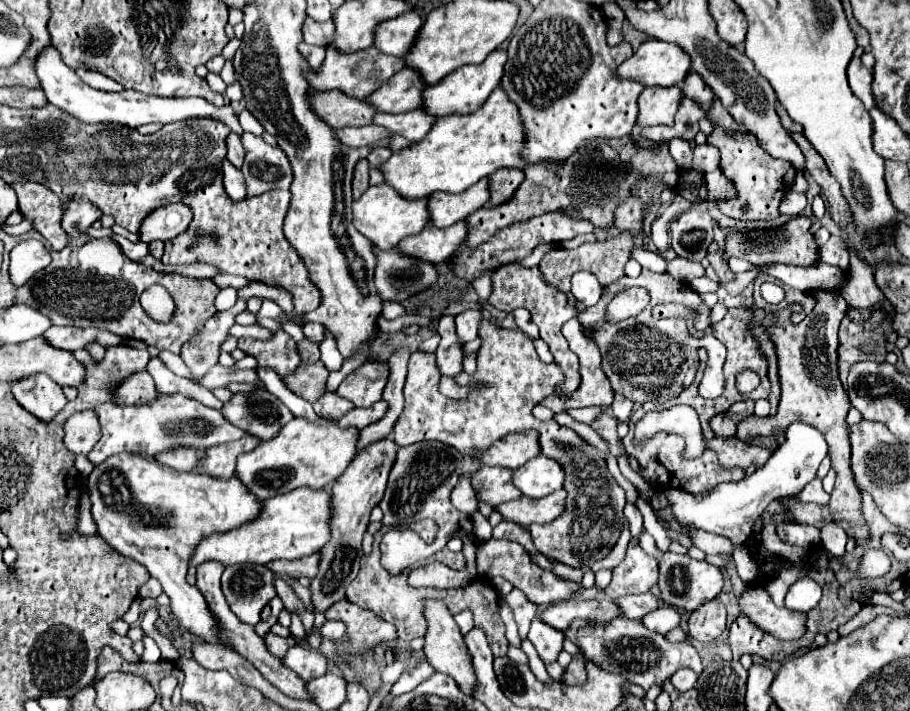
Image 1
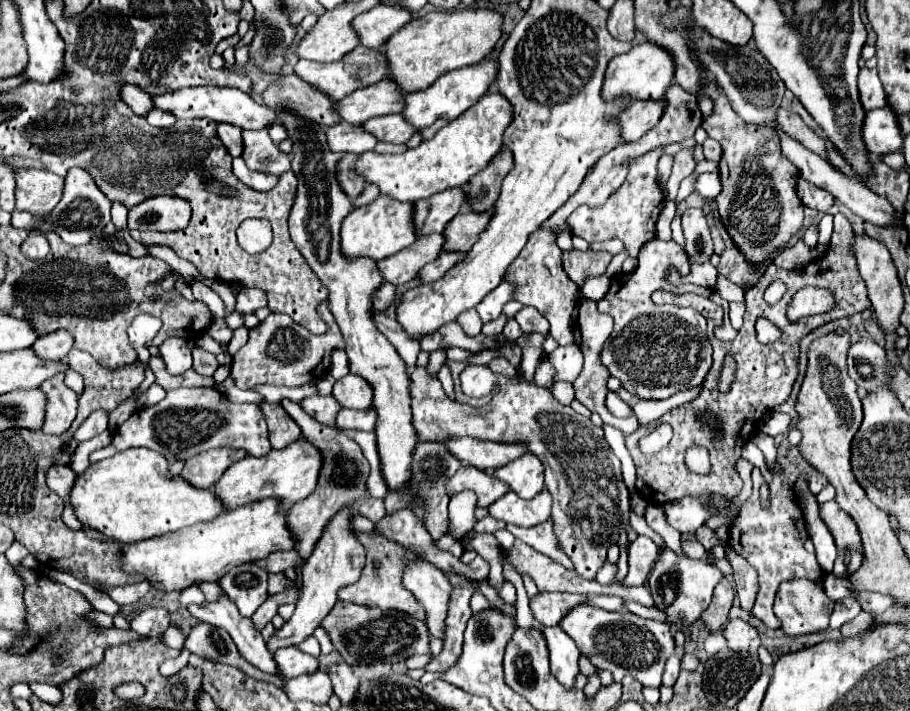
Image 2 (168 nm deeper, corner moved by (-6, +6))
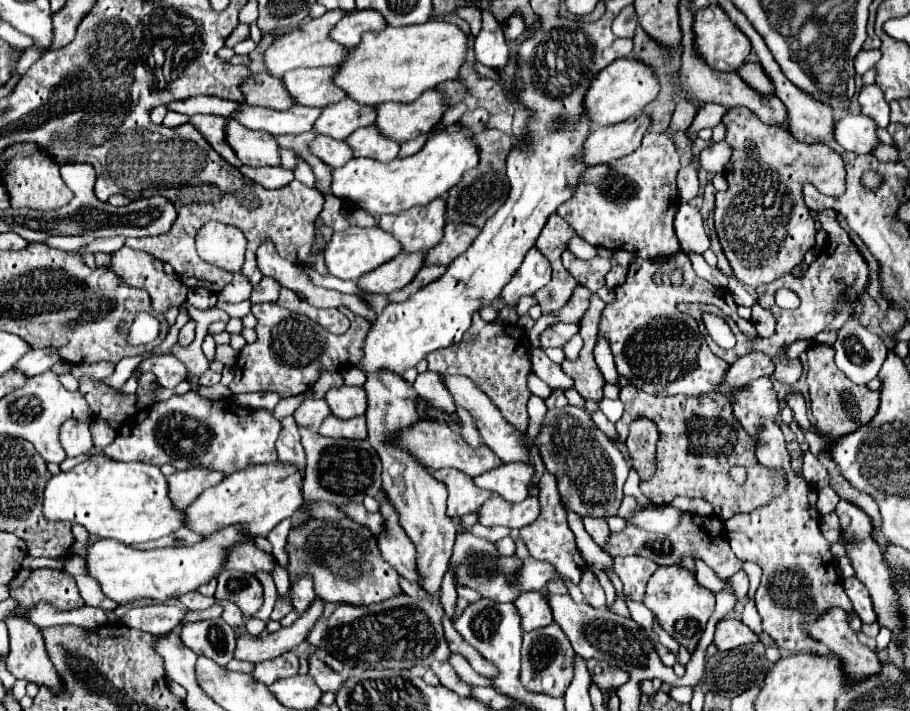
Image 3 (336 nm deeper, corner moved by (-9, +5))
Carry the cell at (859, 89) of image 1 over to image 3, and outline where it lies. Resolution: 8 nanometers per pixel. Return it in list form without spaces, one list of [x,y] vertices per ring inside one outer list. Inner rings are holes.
[[[878,84],[862,86],[858,90],[858,104],[860,104],[862,114],[874,118],[880,128],[886,128],[890,124],[890,120],[888,120],[888,112],[890,112],[888,102],[884,100],[884,94],[878,88]]]

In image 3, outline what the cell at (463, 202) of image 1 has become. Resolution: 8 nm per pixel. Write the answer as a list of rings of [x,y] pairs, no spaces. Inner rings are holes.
[[[436,198],[426,206],[412,206],[410,210],[402,210],[402,214],[382,214],[378,226],[390,232],[402,244],[404,252],[416,252],[424,248],[430,250],[442,240],[442,230],[446,226],[446,200]]]

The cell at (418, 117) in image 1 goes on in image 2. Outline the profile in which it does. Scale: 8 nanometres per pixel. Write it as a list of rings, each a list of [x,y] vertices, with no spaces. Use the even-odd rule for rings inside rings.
[[[387,115],[387,117],[375,117],[371,121],[365,121],[363,129],[371,135],[377,137],[377,141],[385,141],[385,143],[407,143],[411,139],[411,135],[415,133],[415,129],[411,129],[411,125],[407,125],[407,121],[403,121],[403,117],[399,115]]]

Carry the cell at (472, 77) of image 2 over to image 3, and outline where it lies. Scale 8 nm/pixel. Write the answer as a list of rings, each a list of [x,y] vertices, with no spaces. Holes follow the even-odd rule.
[[[426,90],[422,98],[400,104],[400,102],[386,102],[378,106],[376,126],[382,134],[406,142],[416,136],[428,134],[442,118],[442,114],[450,108],[450,100],[442,90]]]

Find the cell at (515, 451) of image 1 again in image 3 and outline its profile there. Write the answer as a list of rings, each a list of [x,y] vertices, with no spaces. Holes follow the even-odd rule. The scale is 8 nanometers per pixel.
[[[420,420],[414,426],[406,428],[398,440],[398,444],[402,448],[406,448],[412,456],[416,456],[430,472],[438,470],[438,468],[456,468],[460,472],[466,472],[470,476],[478,476],[482,472],[494,470],[498,466],[504,466],[504,462],[486,446],[480,444],[478,448],[472,448],[460,434],[460,430],[450,428],[448,424],[438,424],[438,422],[428,422],[428,420]]]

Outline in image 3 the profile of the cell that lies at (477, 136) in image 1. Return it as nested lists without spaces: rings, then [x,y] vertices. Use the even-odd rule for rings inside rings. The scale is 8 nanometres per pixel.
[[[468,130],[440,132],[432,136],[418,154],[408,158],[396,158],[392,162],[352,158],[346,166],[334,170],[332,192],[340,200],[366,208],[374,216],[392,214],[416,204],[428,204],[434,198],[444,196],[450,186],[456,186],[462,180],[462,174],[474,166],[478,166],[478,146],[474,146]]]

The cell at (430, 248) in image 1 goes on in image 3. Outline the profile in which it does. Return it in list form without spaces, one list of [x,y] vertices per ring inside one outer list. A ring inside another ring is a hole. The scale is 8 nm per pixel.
[[[422,252],[398,254],[396,258],[392,258],[390,262],[384,262],[370,274],[364,274],[358,280],[358,286],[366,292],[390,294],[410,284],[414,274],[418,274],[418,270],[424,266],[424,262],[426,262],[426,254]]]

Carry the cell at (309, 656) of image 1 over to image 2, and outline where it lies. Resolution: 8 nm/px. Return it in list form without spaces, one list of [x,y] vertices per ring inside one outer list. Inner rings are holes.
[[[287,647],[287,649],[279,649],[275,653],[275,665],[277,665],[277,675],[281,679],[291,679],[291,677],[299,677],[303,673],[313,673],[319,669],[319,659],[299,651],[297,647]]]

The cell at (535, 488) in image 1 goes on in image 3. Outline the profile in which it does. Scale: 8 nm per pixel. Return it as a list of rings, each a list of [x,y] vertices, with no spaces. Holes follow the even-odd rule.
[[[510,462],[496,470],[476,476],[474,482],[484,490],[492,490],[500,494],[508,502],[522,502],[530,496],[534,474],[536,474],[536,468],[532,462],[530,466],[526,466],[526,462]]]

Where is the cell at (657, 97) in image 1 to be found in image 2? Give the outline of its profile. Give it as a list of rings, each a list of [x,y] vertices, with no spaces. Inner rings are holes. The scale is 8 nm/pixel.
[[[633,101],[627,109],[617,115],[621,127],[621,139],[625,143],[641,139],[649,129],[659,123],[663,115],[663,101]]]

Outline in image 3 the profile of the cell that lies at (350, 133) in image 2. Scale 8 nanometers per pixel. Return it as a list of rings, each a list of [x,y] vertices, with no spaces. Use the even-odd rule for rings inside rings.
[[[318,134],[314,138],[314,142],[310,144],[310,150],[324,160],[326,164],[330,164],[332,168],[340,168],[344,166],[350,158],[354,158],[354,152],[350,150],[350,146],[346,146],[344,140],[334,140],[330,136],[322,136]]]

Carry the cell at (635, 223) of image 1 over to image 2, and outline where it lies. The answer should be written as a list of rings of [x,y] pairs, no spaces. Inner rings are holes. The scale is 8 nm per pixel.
[[[657,147],[629,163],[629,173],[625,183],[605,201],[601,207],[577,207],[569,219],[567,225],[573,235],[585,239],[585,241],[609,241],[609,239],[621,239],[629,251],[629,257],[637,257],[639,249],[655,239],[655,223],[657,217],[665,205],[663,189],[657,185],[657,161],[663,155],[663,147]]]

